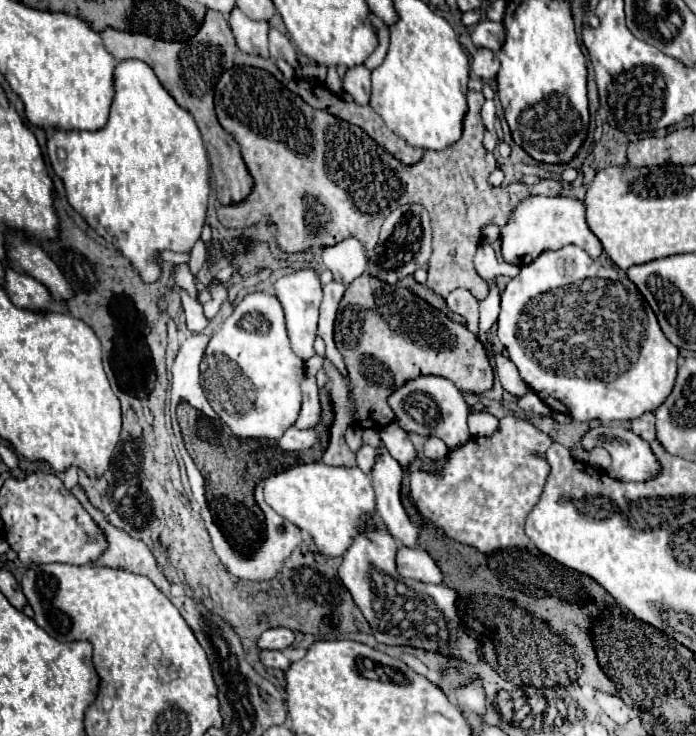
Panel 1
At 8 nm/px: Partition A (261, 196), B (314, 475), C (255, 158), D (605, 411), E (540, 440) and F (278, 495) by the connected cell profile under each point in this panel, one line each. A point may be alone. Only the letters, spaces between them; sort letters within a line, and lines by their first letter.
A C
B F
D
E

